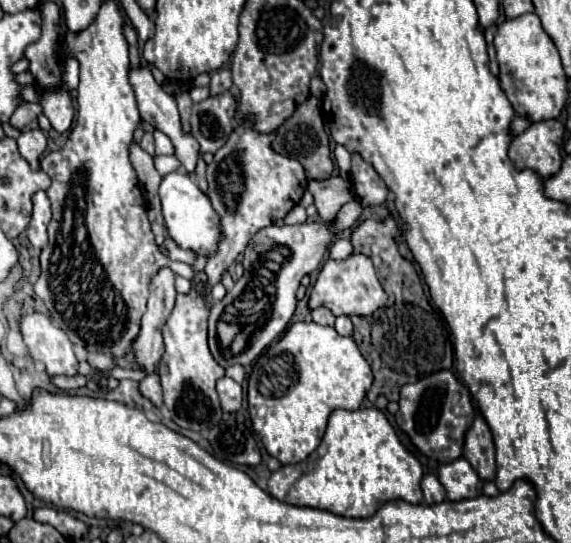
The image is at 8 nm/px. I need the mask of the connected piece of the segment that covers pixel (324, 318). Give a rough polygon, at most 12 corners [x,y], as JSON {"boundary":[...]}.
{"boundary":[[325,307],[311,311],[313,321],[333,327],[335,315]]}

